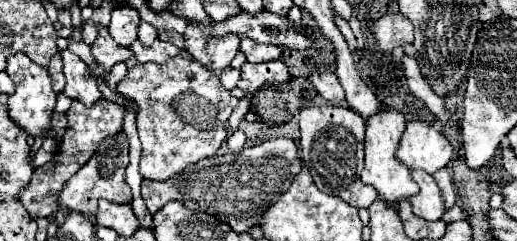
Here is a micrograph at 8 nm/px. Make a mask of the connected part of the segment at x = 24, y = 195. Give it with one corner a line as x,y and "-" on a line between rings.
73,100
69,112
67,112
67,128
63,134
63,140
59,144
59,150
55,152
53,160
35,168
33,172
33,180
31,184
25,188
25,192
21,192
21,202
25,204
29,216
33,220
41,218
41,216
49,216
57,210
57,196
61,192
61,188
65,186
65,180
69,180
81,166
87,164
87,160
95,154
97,146
109,138
115,136
123,130
123,116
125,116
125,108
117,102
111,100
97,100
95,106
85,106
79,100

